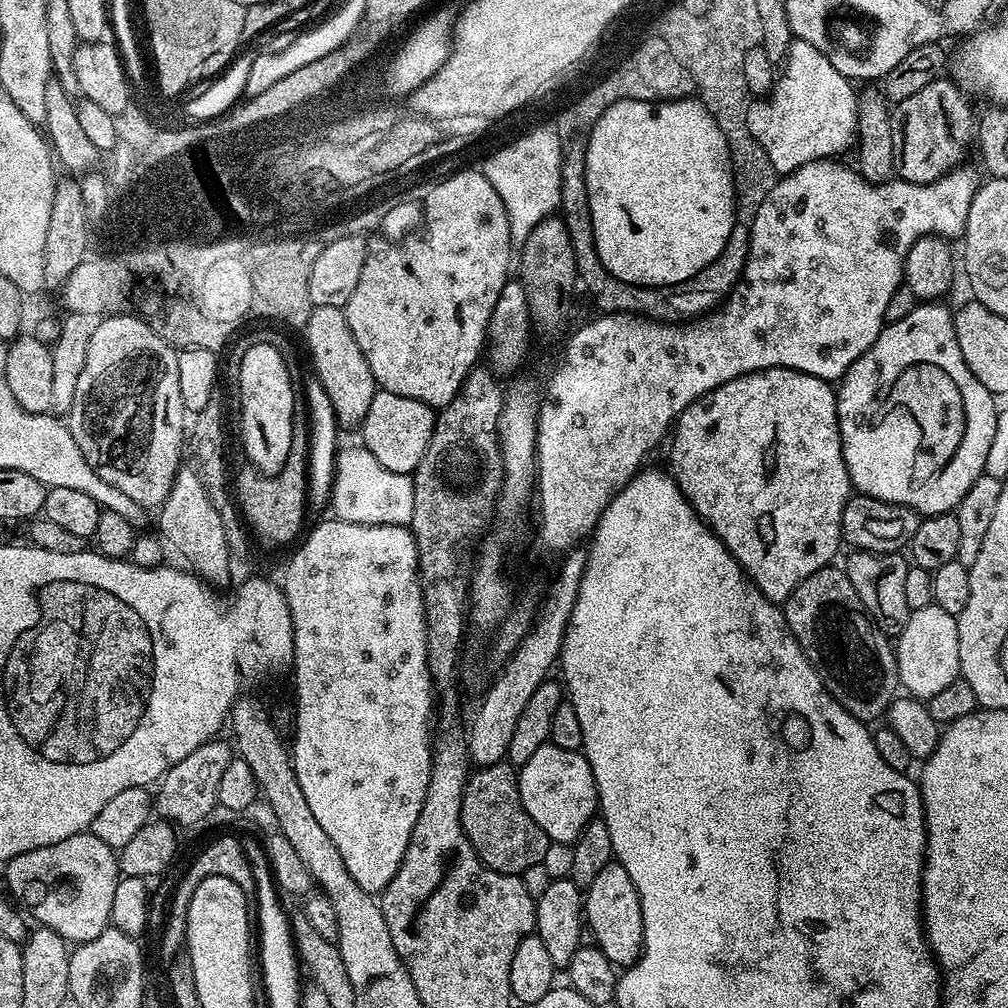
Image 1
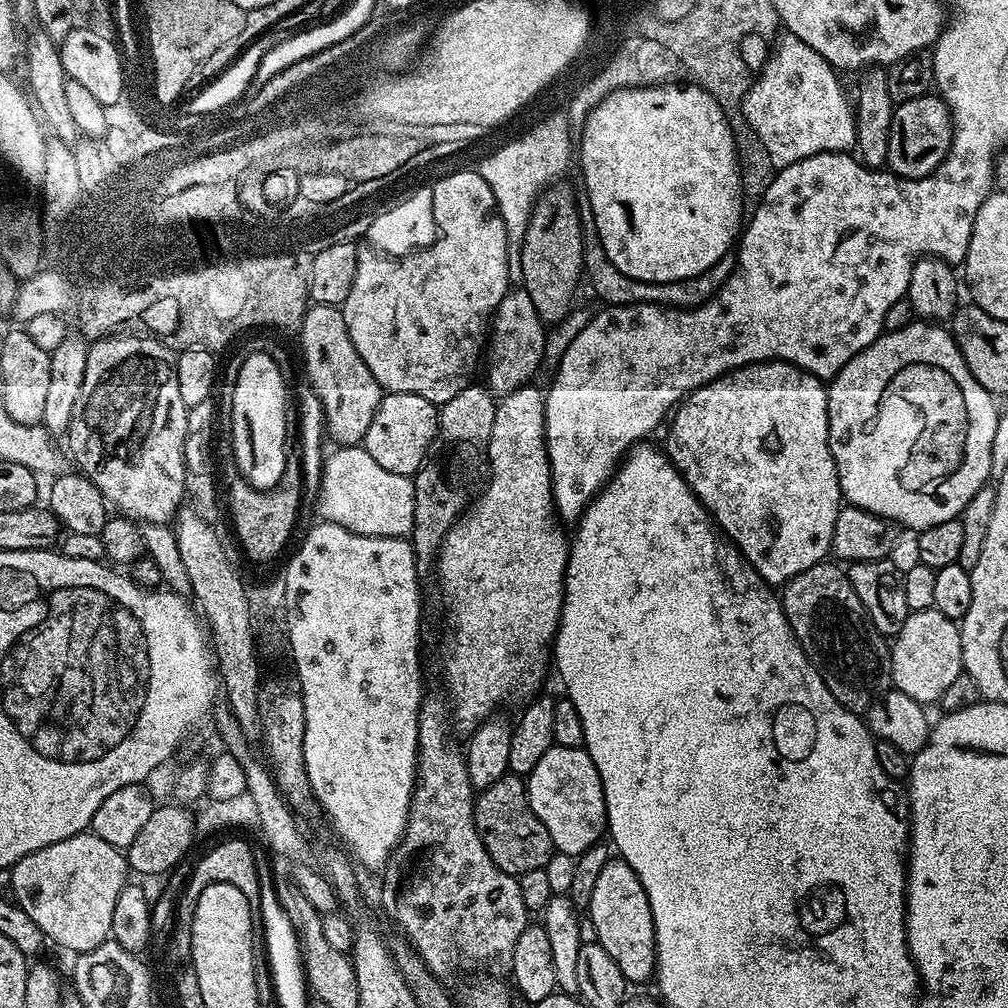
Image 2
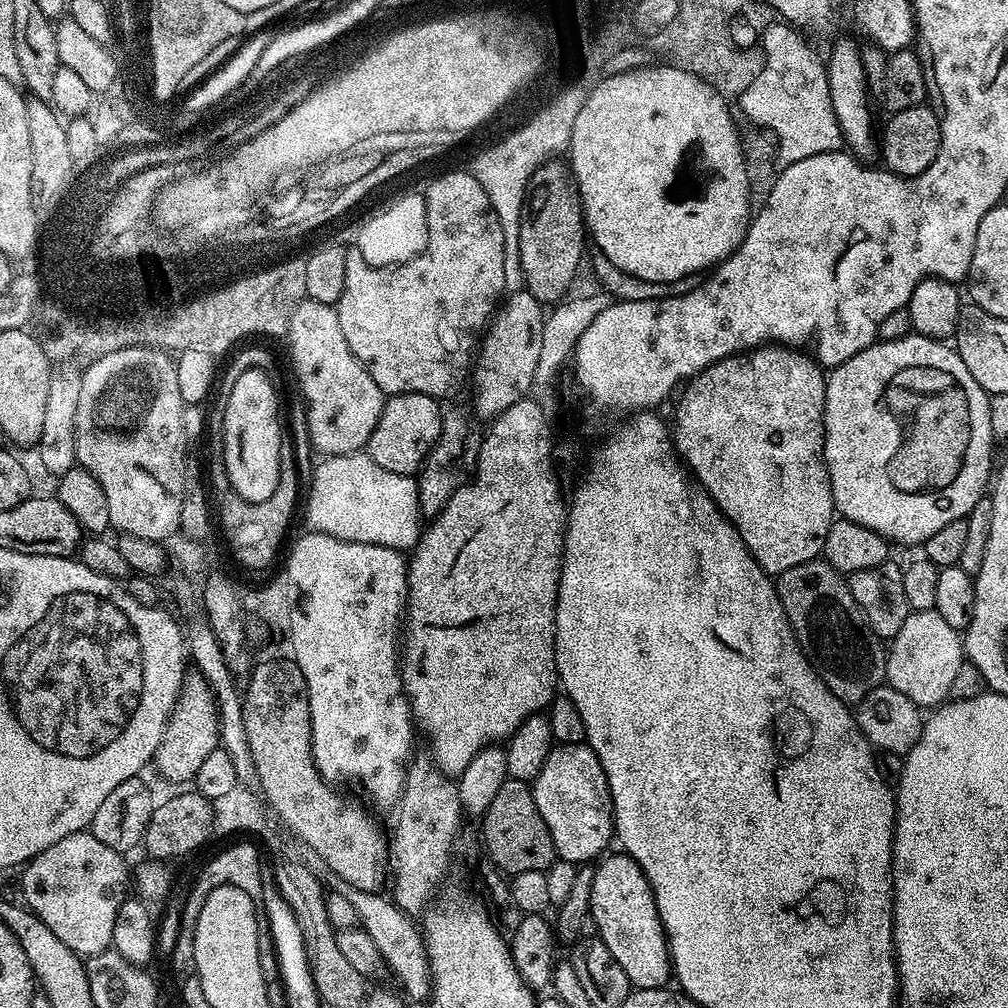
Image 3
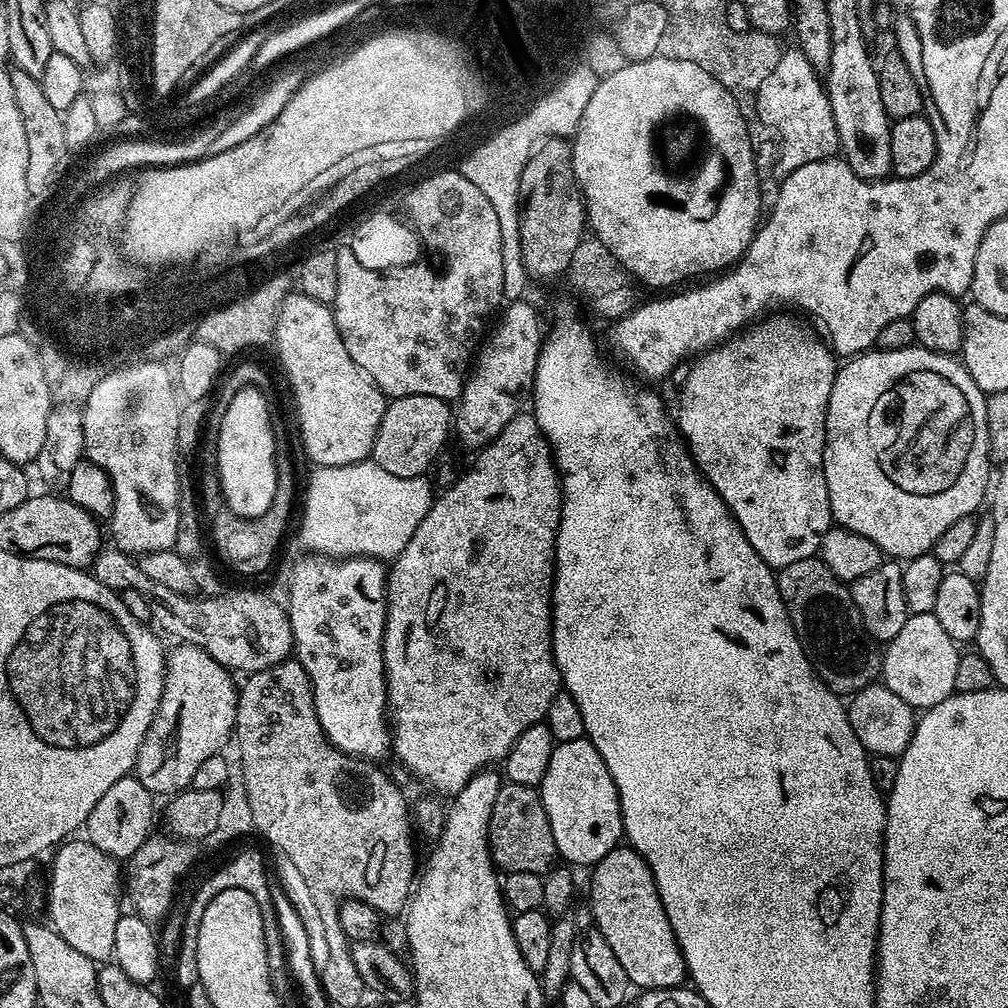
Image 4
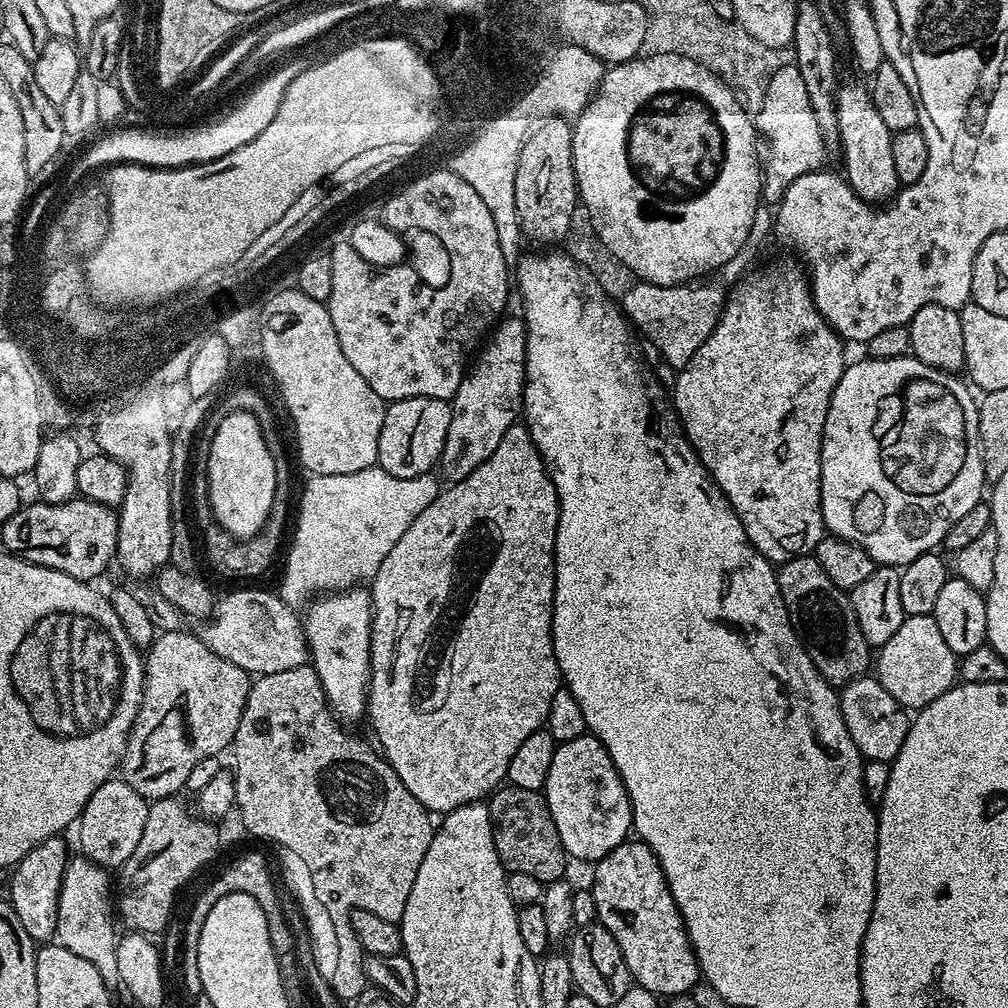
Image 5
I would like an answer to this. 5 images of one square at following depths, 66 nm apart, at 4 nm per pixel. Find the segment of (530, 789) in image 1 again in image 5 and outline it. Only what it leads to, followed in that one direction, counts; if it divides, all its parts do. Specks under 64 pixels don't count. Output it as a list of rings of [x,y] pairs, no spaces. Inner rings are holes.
[[[585,734],[565,744],[557,744],[554,758],[550,761],[550,774],[546,774],[543,794],[548,803],[550,818],[558,826],[558,838],[562,838],[564,851],[573,861],[589,860],[595,862],[610,854],[619,844],[629,839],[633,831],[632,807],[626,794],[626,786],[602,742],[596,736]]]

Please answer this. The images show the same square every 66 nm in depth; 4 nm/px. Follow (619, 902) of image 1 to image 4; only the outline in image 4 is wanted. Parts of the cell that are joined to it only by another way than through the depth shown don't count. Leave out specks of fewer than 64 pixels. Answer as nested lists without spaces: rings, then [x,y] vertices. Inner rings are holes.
[[[618,846],[591,869],[592,918],[595,931],[610,942],[610,950],[626,970],[629,985],[637,989],[676,988],[685,983],[688,968],[674,938],[670,918],[662,906],[650,866],[631,846]]]

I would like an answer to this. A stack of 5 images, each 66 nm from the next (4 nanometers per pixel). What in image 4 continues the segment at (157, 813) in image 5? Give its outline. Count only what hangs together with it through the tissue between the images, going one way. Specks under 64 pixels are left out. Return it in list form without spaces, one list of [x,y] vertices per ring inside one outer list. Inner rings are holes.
[[[168,834],[156,835],[149,835],[148,840],[138,846],[126,864],[126,896],[132,899],[131,911],[149,922],[157,922],[167,914],[172,904],[172,895],[176,892],[176,883],[180,876],[187,874],[192,864],[191,843]]]

